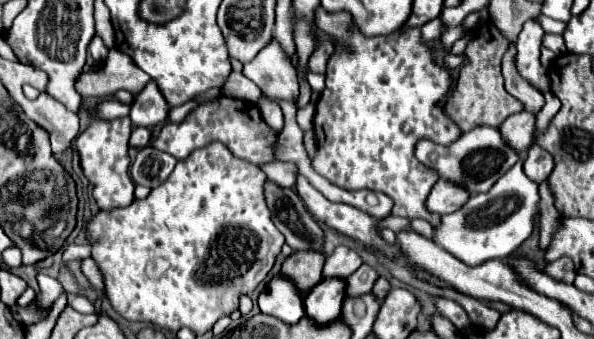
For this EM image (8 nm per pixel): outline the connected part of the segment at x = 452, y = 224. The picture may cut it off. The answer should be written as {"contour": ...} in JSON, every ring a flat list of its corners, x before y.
{"contour":[[525,153,521,155,517,164,489,192,471,196,461,210,443,216,441,228,435,230,435,242,441,248,453,252,465,264,481,264,491,258,507,258,531,236,535,216,539,214,539,186,525,176]]}

